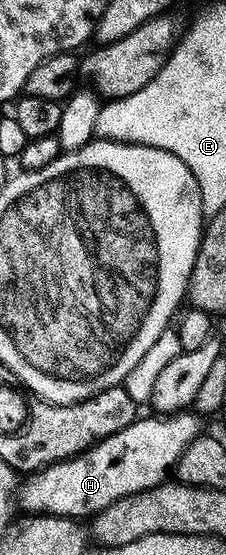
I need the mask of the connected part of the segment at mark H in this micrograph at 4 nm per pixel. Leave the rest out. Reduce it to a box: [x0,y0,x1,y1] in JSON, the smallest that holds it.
[18,413,202,517]

